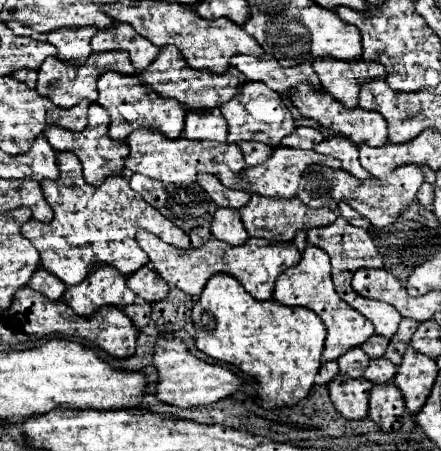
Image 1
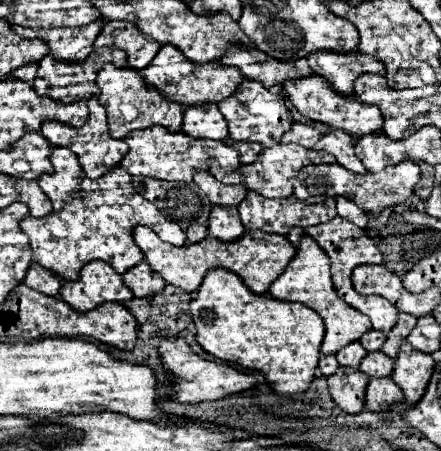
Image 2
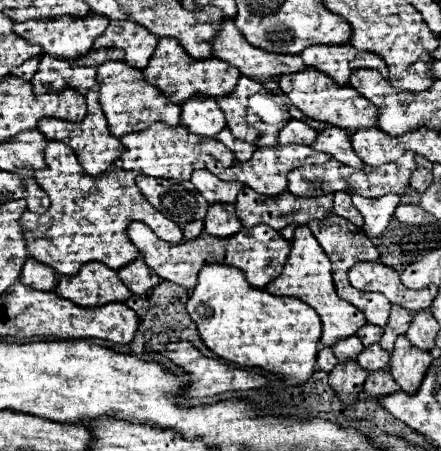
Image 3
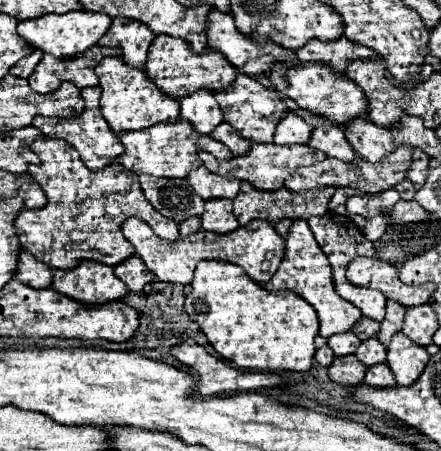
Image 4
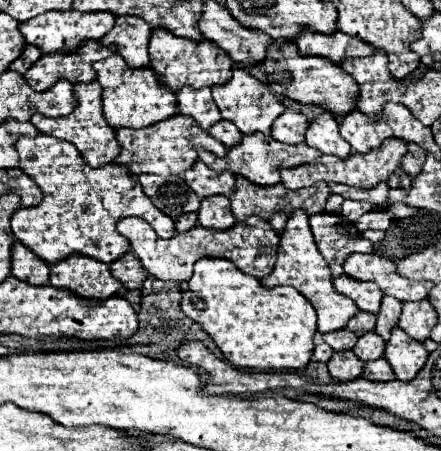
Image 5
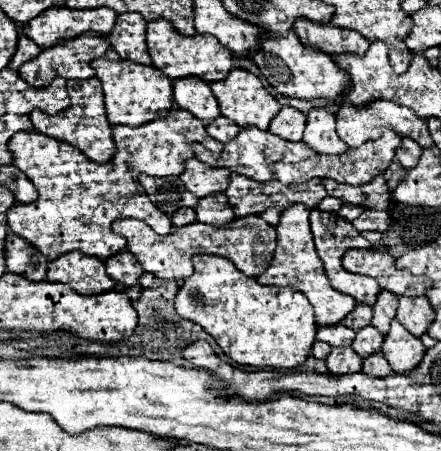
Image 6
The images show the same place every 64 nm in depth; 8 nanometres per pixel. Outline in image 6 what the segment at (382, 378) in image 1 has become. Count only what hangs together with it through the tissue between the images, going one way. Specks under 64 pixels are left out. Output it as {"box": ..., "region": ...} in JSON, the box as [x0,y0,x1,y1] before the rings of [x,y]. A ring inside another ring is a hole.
{"box":[352,326,384,358],"region":[[[364,326],[362,330],[356,332],[356,338],[352,342],[352,348],[362,358],[366,358],[366,356],[370,356],[370,354],[374,354],[374,352],[380,350],[382,340],[384,340],[384,336],[374,326]]]}

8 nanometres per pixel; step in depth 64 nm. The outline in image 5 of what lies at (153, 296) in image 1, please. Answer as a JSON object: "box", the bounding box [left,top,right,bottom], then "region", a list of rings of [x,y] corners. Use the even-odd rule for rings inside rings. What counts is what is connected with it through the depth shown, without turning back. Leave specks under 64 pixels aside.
{"box":[110,252,148,290],"region":[[[126,252],[124,256],[120,256],[118,260],[114,260],[110,264],[110,272],[116,280],[120,280],[128,290],[140,288],[142,282],[146,280],[148,272],[146,268],[140,264],[140,260],[136,260],[136,256],[132,252]]]}

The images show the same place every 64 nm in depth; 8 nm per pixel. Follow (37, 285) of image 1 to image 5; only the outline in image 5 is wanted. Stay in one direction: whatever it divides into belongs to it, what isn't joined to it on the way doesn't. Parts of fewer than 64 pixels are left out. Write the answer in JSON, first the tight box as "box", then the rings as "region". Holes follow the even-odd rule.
{"box":[12,242,50,284],"region":[[[16,242],[12,244],[12,276],[28,282],[28,284],[48,284],[50,264],[40,260],[30,248]]]}

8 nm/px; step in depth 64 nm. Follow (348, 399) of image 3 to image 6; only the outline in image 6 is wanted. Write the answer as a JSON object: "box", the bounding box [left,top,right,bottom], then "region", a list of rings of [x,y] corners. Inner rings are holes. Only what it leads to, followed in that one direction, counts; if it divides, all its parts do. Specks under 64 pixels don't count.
{"box":[326,346,362,374],"region":[[[352,346],[344,348],[332,348],[332,352],[326,358],[326,366],[332,374],[350,374],[362,370],[362,358],[352,352]]]}

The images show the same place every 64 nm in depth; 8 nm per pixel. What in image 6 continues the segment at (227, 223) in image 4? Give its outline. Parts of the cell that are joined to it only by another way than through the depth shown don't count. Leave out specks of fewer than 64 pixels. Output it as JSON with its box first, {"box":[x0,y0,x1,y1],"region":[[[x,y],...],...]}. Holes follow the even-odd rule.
{"box":[196,192,234,226],"region":[[[222,192],[200,198],[196,204],[196,214],[198,222],[212,226],[226,226],[234,218],[232,206],[228,204],[228,198]]]}

